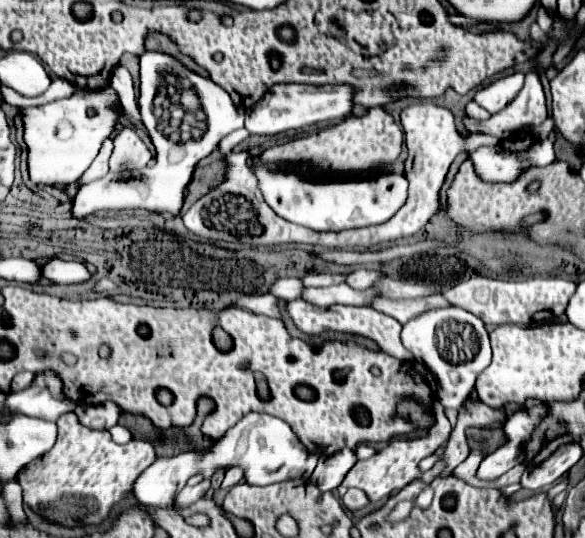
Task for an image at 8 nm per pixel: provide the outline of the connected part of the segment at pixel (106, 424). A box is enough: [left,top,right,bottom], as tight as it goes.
[75,402,121,430]

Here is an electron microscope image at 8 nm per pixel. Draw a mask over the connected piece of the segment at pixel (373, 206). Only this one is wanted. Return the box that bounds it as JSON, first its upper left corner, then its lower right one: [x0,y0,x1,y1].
[253,160,407,230]

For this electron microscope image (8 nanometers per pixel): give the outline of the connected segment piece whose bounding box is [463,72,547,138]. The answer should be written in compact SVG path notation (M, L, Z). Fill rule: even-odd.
M529 72L525 76L525 86L519 96L501 112L493 114L488 120L477 121L464 116L463 123L470 134L491 134L497 138L511 136L515 132L529 132L547 118L545 94L537 74Z

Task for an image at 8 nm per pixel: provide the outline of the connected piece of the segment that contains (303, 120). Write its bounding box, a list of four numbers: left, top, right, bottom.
[245,84,353,134]

